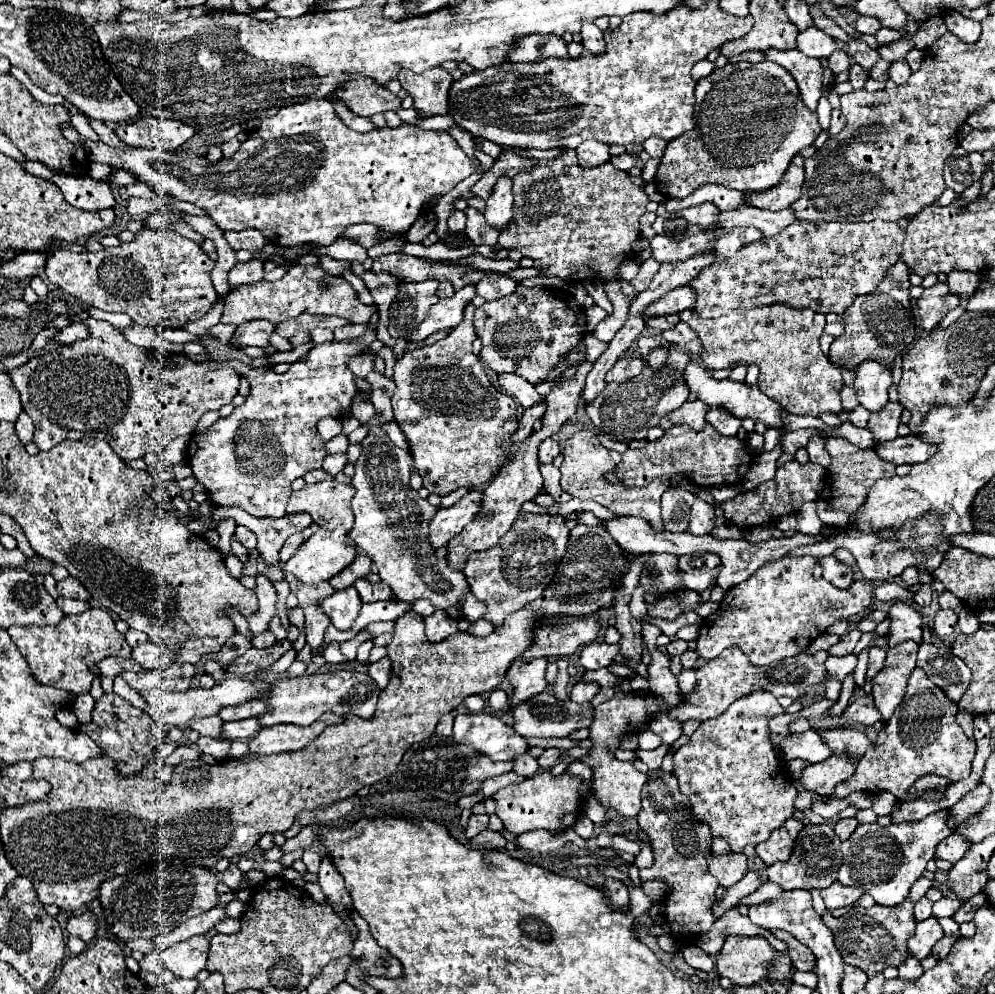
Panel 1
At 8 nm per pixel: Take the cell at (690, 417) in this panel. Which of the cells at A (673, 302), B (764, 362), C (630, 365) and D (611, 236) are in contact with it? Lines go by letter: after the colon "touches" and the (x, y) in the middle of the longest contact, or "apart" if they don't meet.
A: apart
B: apart
C: apart
D: apart

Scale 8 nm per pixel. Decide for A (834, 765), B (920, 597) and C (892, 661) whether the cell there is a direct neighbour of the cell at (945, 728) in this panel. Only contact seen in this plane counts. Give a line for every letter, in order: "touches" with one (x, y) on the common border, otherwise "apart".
A: touches (846, 779)
B: apart
C: touches (903, 696)

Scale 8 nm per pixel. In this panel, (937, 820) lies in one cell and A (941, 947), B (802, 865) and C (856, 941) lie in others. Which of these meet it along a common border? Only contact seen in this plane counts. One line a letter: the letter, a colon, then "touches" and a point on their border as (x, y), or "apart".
A: apart
B: touches (841, 860)
C: touches (904, 901)

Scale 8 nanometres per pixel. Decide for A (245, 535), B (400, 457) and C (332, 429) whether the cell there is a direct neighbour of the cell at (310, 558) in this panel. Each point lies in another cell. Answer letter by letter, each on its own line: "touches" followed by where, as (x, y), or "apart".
A: apart
B: touches (351, 543)
C: apart

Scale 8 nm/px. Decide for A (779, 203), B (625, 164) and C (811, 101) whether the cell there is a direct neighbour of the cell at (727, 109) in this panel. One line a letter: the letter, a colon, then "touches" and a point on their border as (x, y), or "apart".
A: touches (777, 182)
B: apart
C: touches (795, 81)

